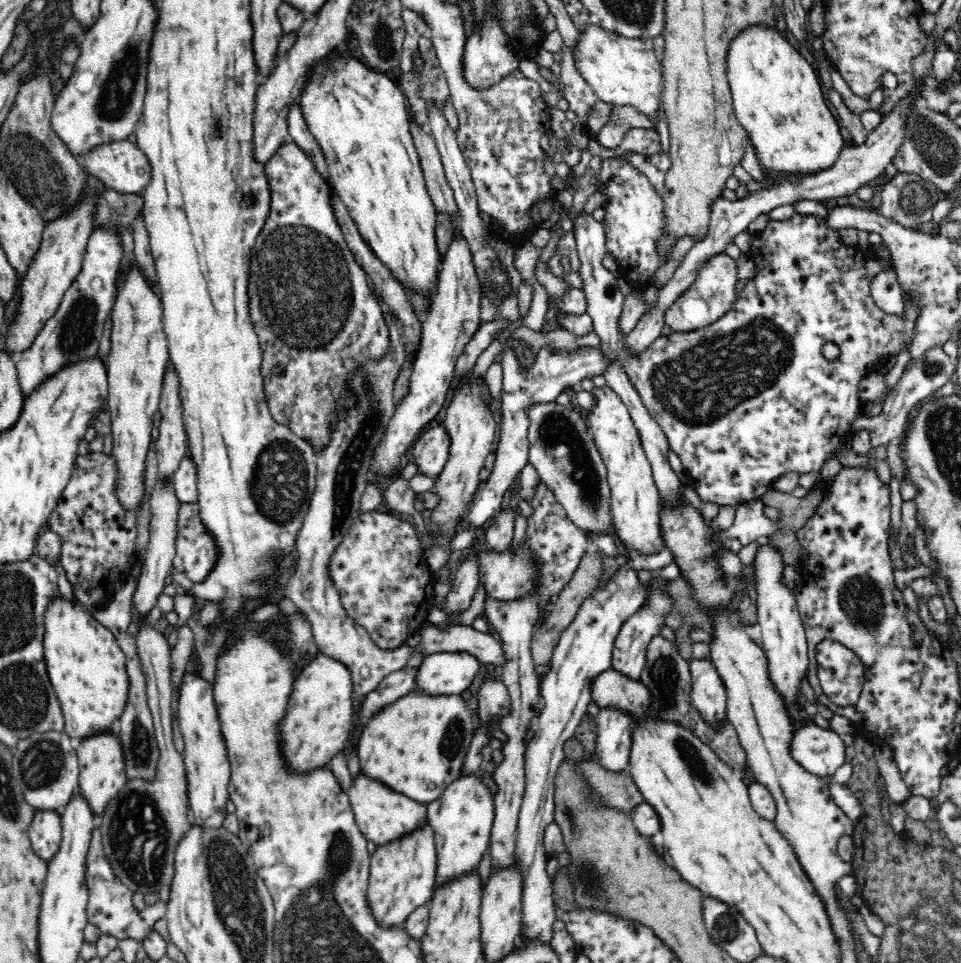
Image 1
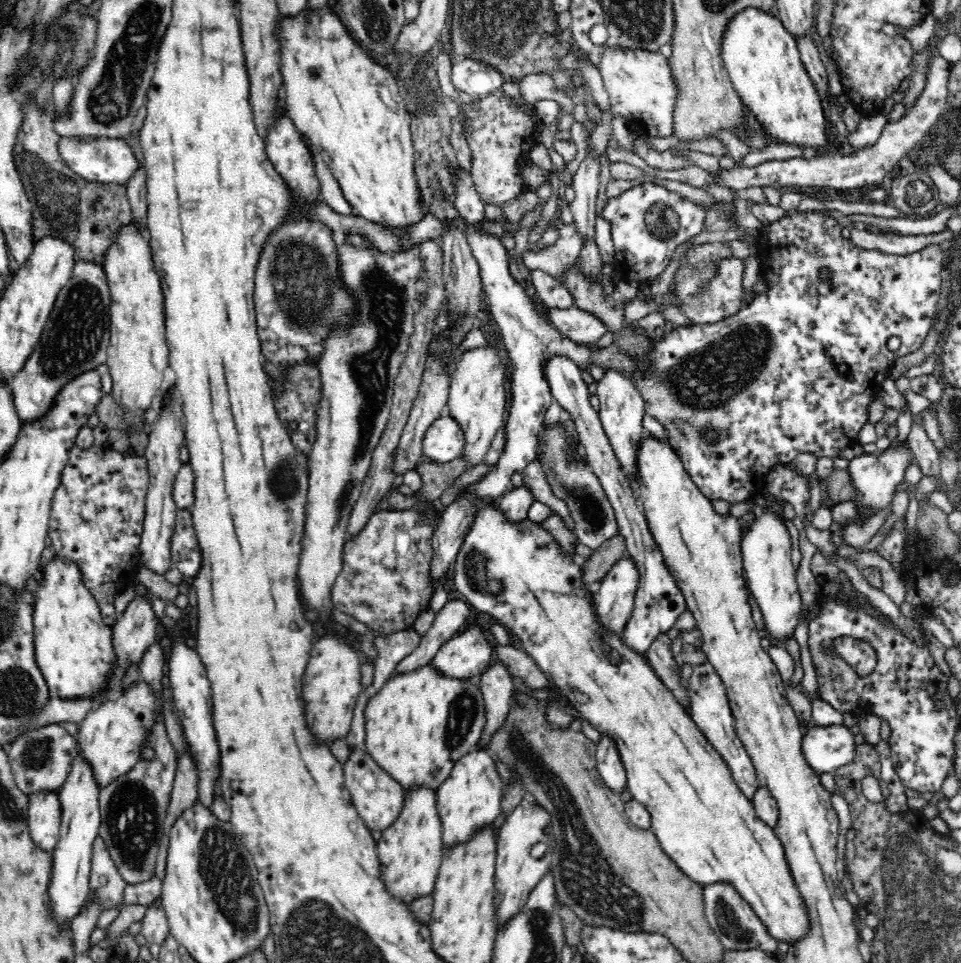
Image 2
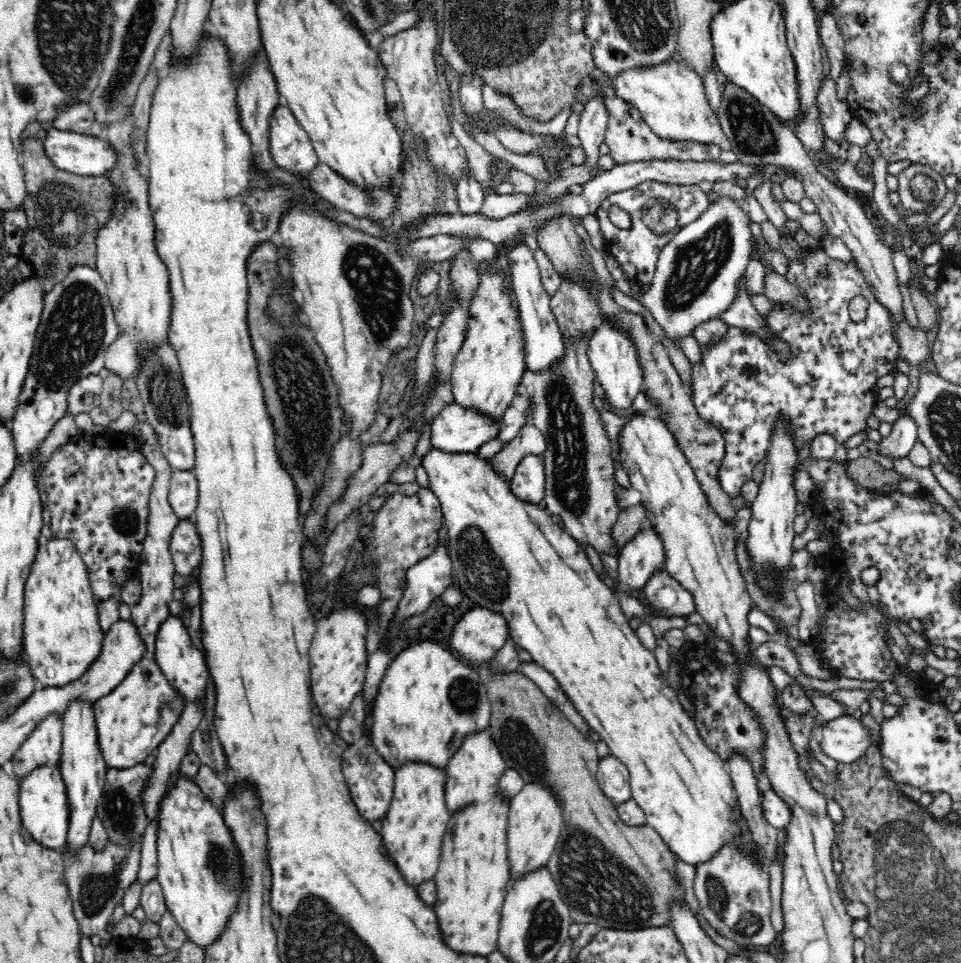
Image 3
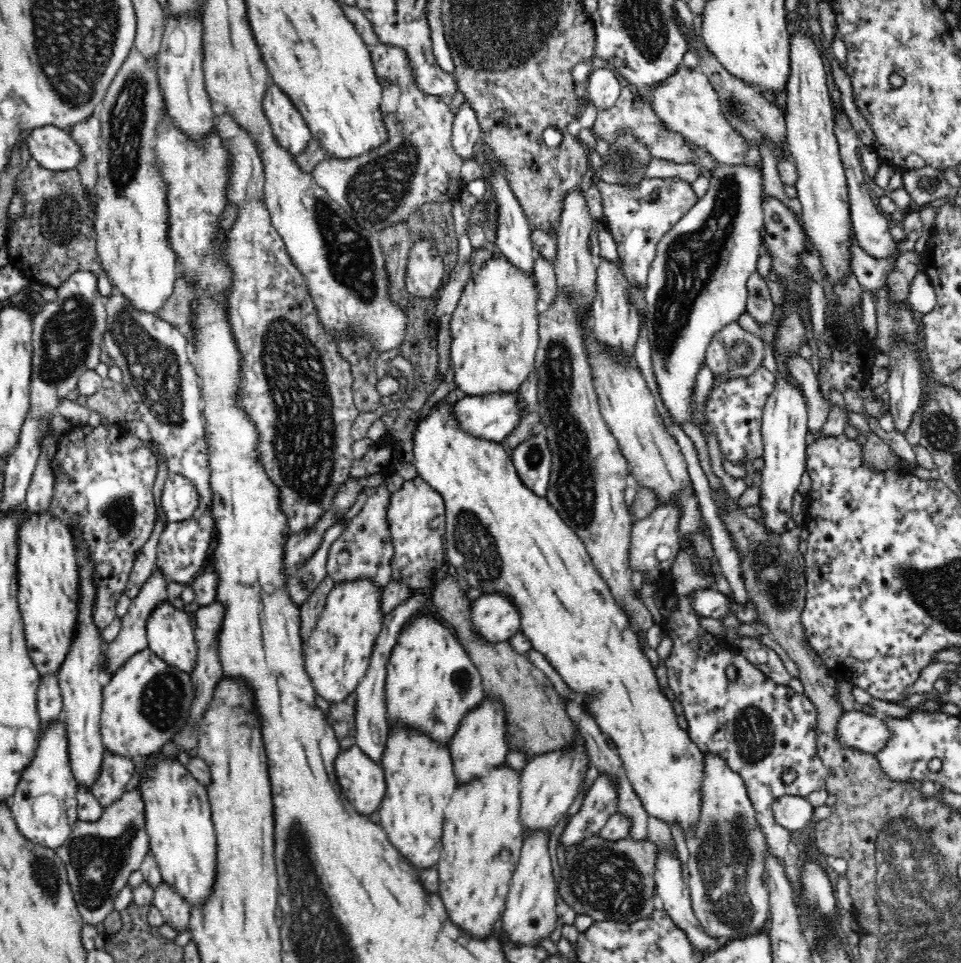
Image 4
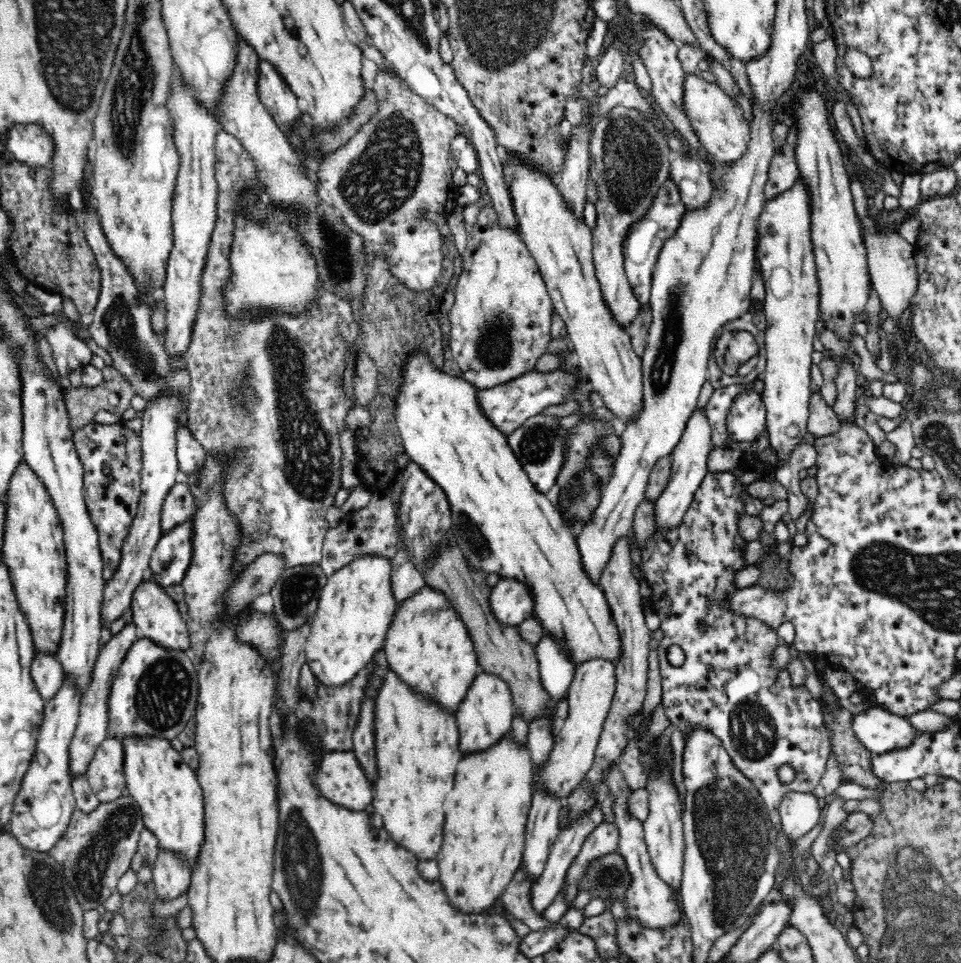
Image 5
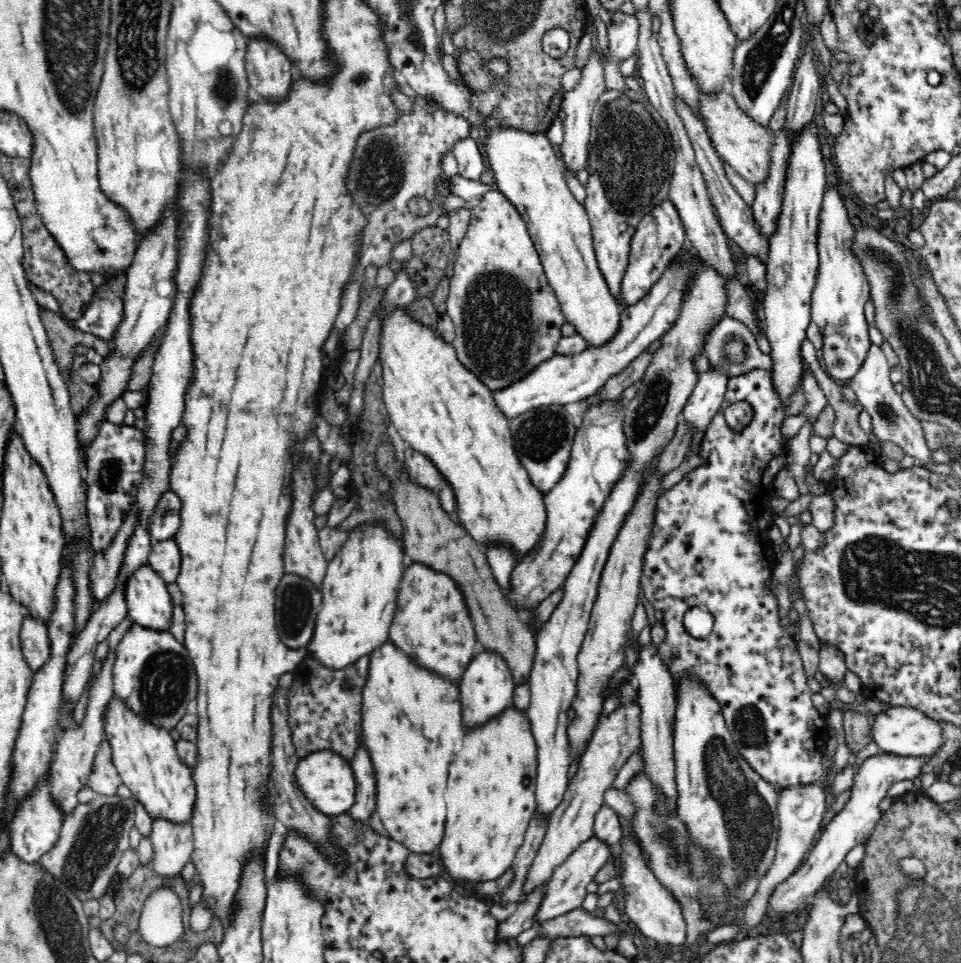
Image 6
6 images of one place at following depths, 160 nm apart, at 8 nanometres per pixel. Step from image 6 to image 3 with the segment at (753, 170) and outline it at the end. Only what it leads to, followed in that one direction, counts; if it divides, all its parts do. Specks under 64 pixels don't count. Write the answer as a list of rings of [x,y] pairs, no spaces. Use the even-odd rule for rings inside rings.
[[[670,62],[660,67],[625,71],[612,78],[612,81],[616,96],[622,96],[634,108],[638,108],[644,121],[658,136],[675,141],[715,144],[722,151],[730,152],[731,140],[708,102],[703,78],[687,65]]]

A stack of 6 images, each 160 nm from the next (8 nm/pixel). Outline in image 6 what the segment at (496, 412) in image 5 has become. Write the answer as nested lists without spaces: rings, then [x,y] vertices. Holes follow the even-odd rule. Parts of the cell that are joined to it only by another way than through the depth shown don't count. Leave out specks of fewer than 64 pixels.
[[[688,241],[684,242],[652,288],[640,300],[622,309],[619,327],[607,341],[577,353],[556,353],[551,359],[538,364],[520,382],[503,391],[495,391],[496,403],[502,412],[511,419],[531,408],[570,404],[598,394],[608,380],[648,350],[652,342],[666,336],[680,321],[684,300],[702,267],[700,253]]]

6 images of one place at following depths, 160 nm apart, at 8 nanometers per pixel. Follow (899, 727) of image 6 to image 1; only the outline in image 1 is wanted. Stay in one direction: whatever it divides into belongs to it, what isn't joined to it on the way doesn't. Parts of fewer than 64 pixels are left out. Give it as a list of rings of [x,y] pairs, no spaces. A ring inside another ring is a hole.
[[[816,724],[801,727],[791,740],[791,755],[796,763],[809,773],[821,777],[833,775],[844,764],[844,748],[844,743],[837,732],[832,729],[822,729]]]

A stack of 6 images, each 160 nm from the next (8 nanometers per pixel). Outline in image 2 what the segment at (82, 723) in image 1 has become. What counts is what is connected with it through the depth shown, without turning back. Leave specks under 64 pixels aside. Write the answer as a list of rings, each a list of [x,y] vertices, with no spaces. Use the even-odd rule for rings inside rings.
[[[58,555],[46,560],[42,566],[42,580],[38,582],[36,594],[31,601],[34,657],[52,695],[62,698],[92,695],[100,699],[100,702],[104,702],[101,690],[105,683],[105,674],[109,673],[114,664],[111,627],[101,617],[98,602],[85,585],[79,565],[68,557]]]

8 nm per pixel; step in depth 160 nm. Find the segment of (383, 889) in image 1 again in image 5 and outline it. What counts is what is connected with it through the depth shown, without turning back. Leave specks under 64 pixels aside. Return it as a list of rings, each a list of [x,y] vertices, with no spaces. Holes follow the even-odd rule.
[[[384,666],[381,683],[373,697],[373,735],[375,740],[378,776],[372,785],[374,790],[372,806],[380,814],[383,827],[398,844],[412,850],[422,860],[436,858],[442,846],[444,830],[444,798],[454,784],[454,768],[460,760],[460,733],[455,712],[444,707],[432,695],[422,692],[406,683],[395,669]]]

